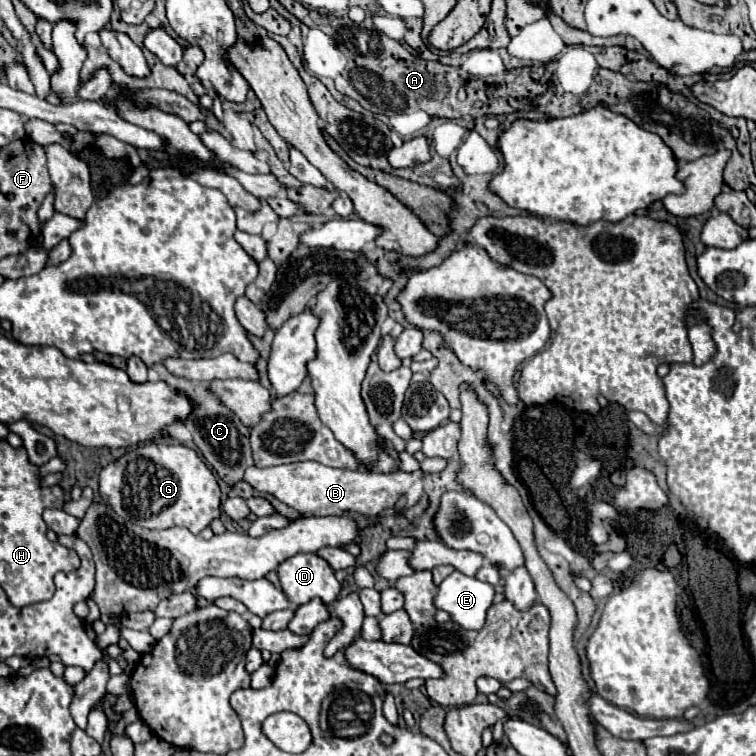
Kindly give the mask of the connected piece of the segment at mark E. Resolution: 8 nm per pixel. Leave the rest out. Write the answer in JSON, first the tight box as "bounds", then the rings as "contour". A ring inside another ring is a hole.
{"bounds":[435,571,495,631],"contour":[[[453,571],[437,587],[435,607],[447,611],[451,621],[467,631],[479,631],[485,623],[487,609],[493,605],[495,587],[475,577]]]}

